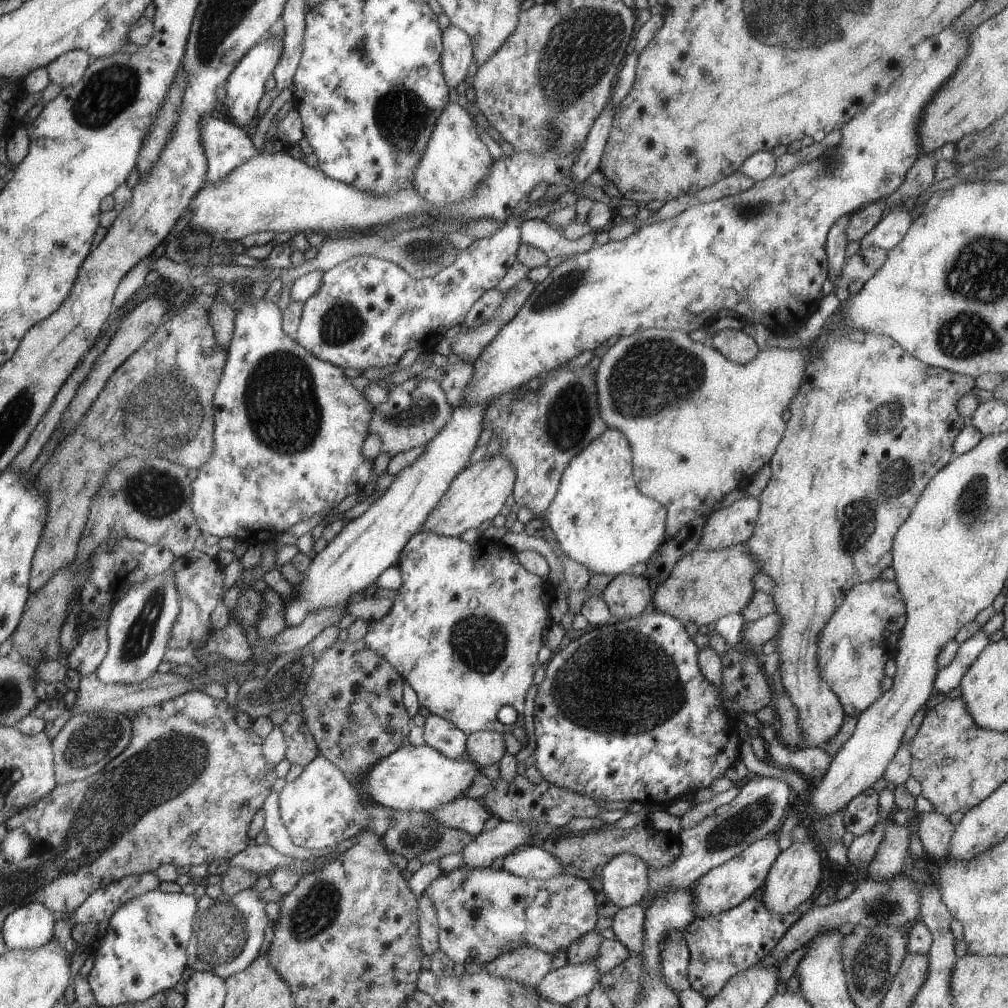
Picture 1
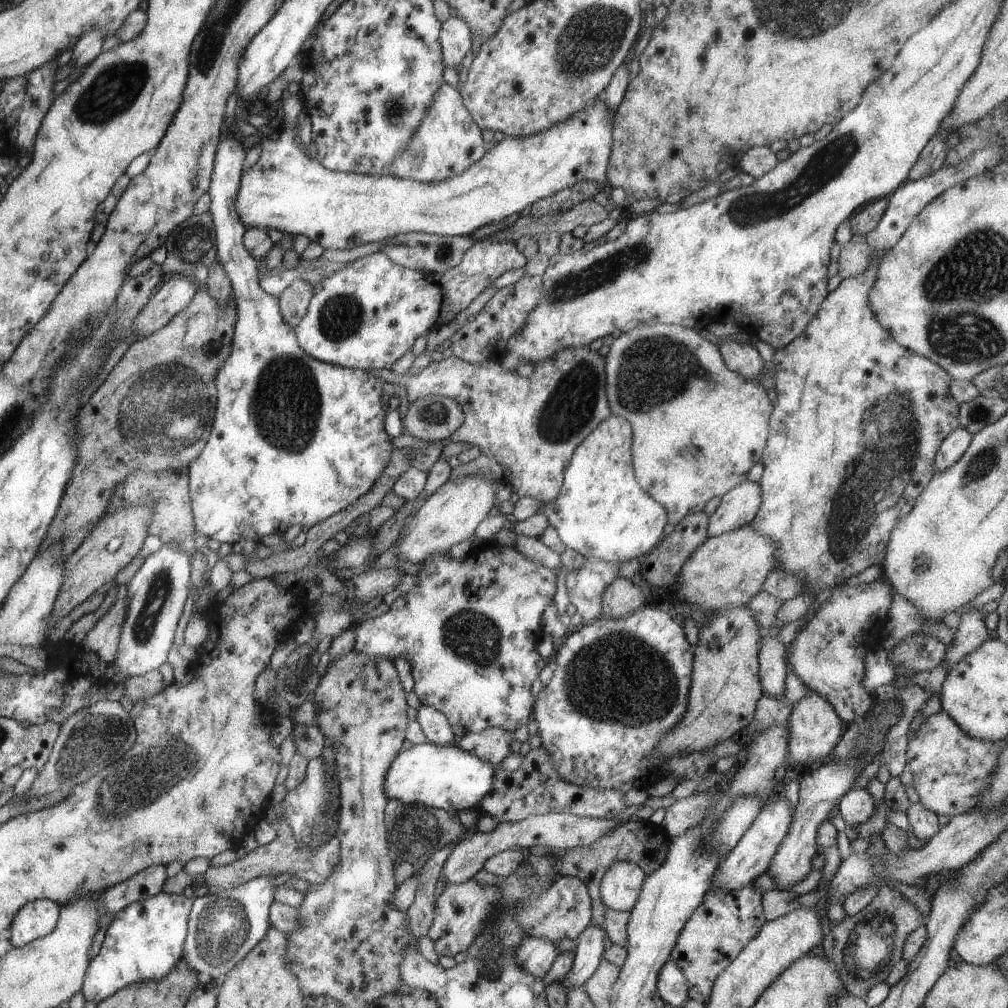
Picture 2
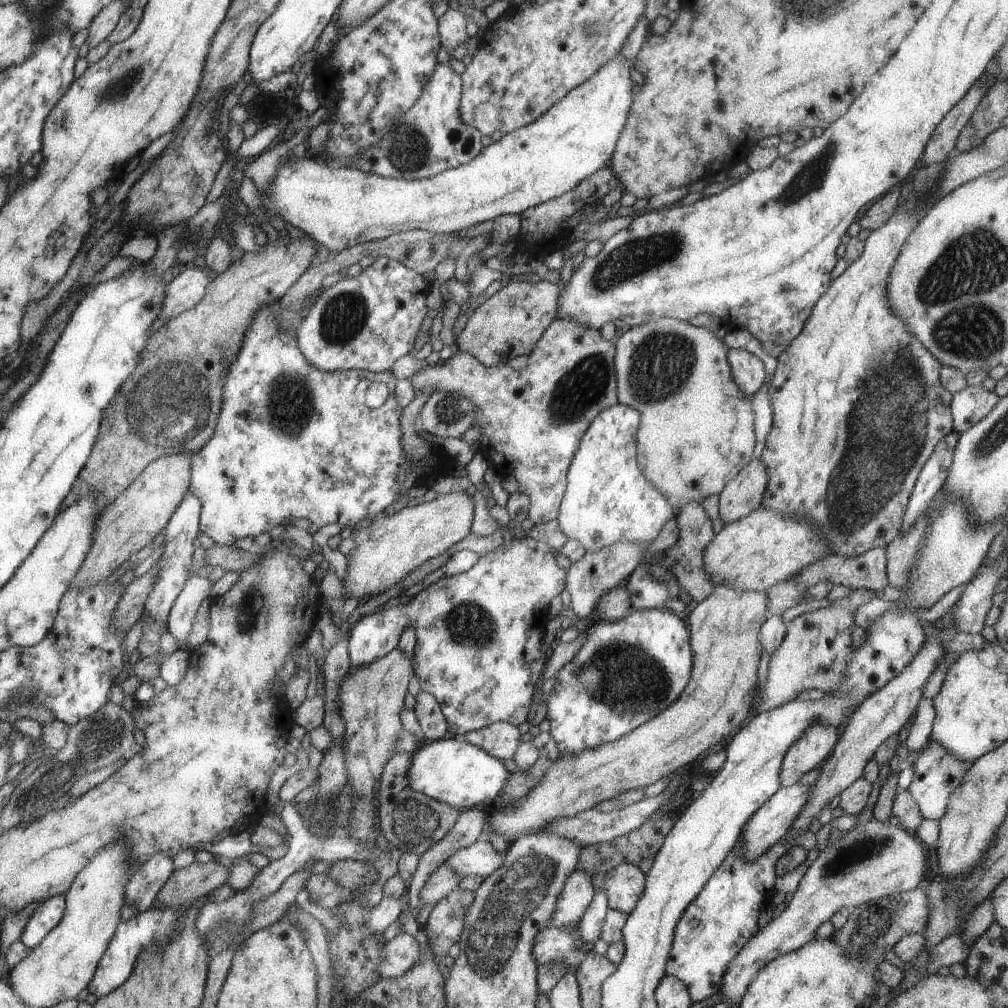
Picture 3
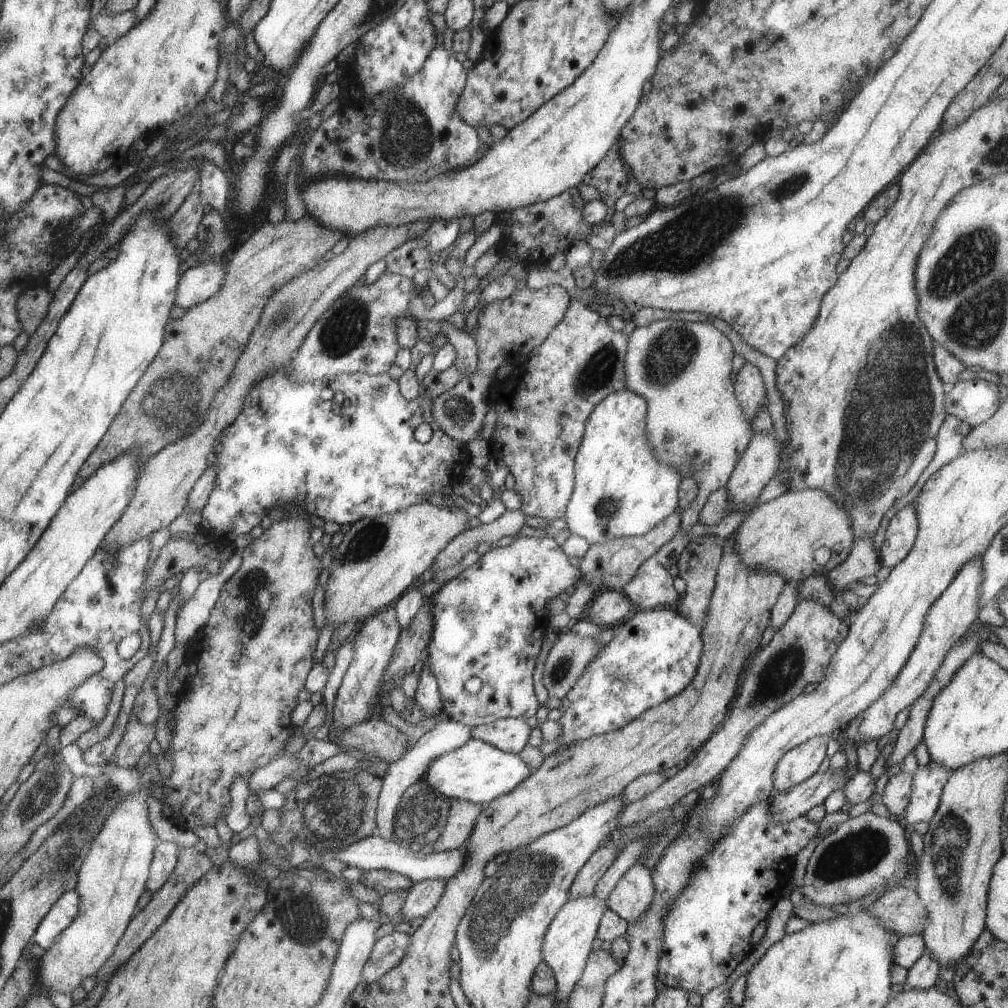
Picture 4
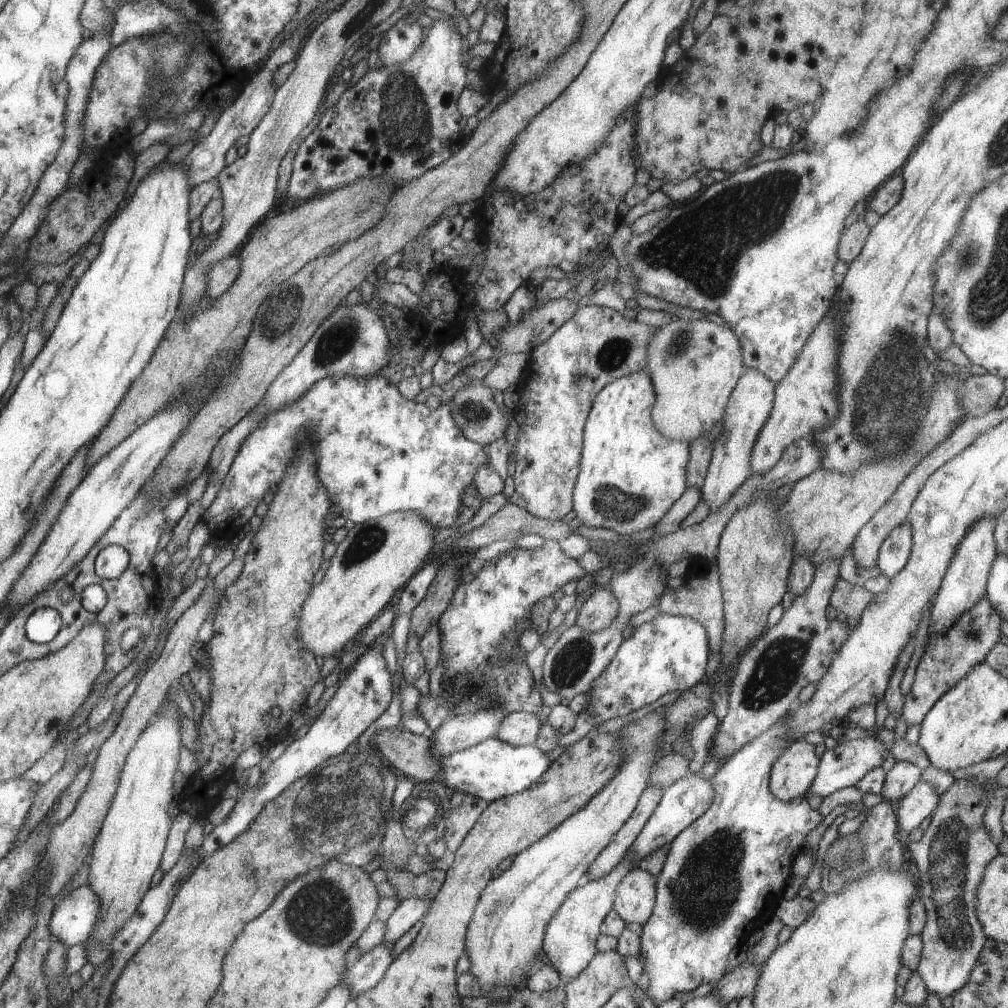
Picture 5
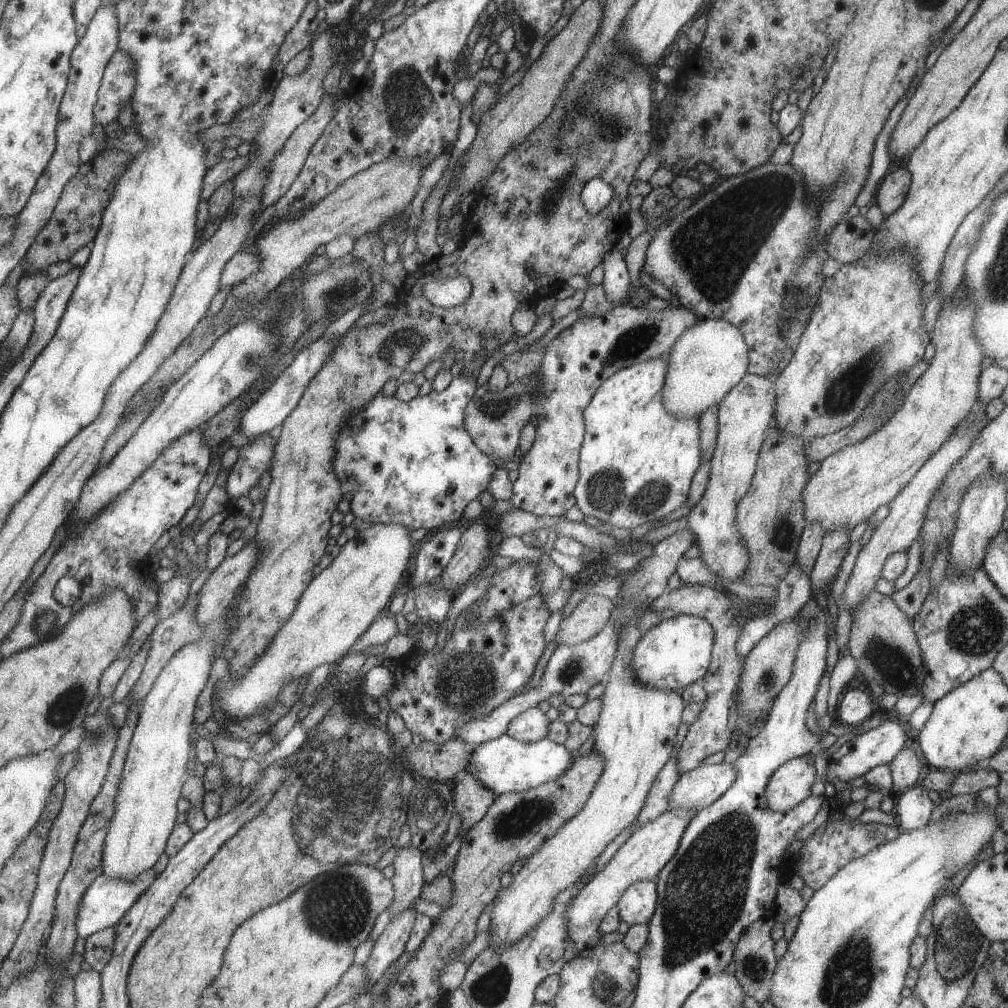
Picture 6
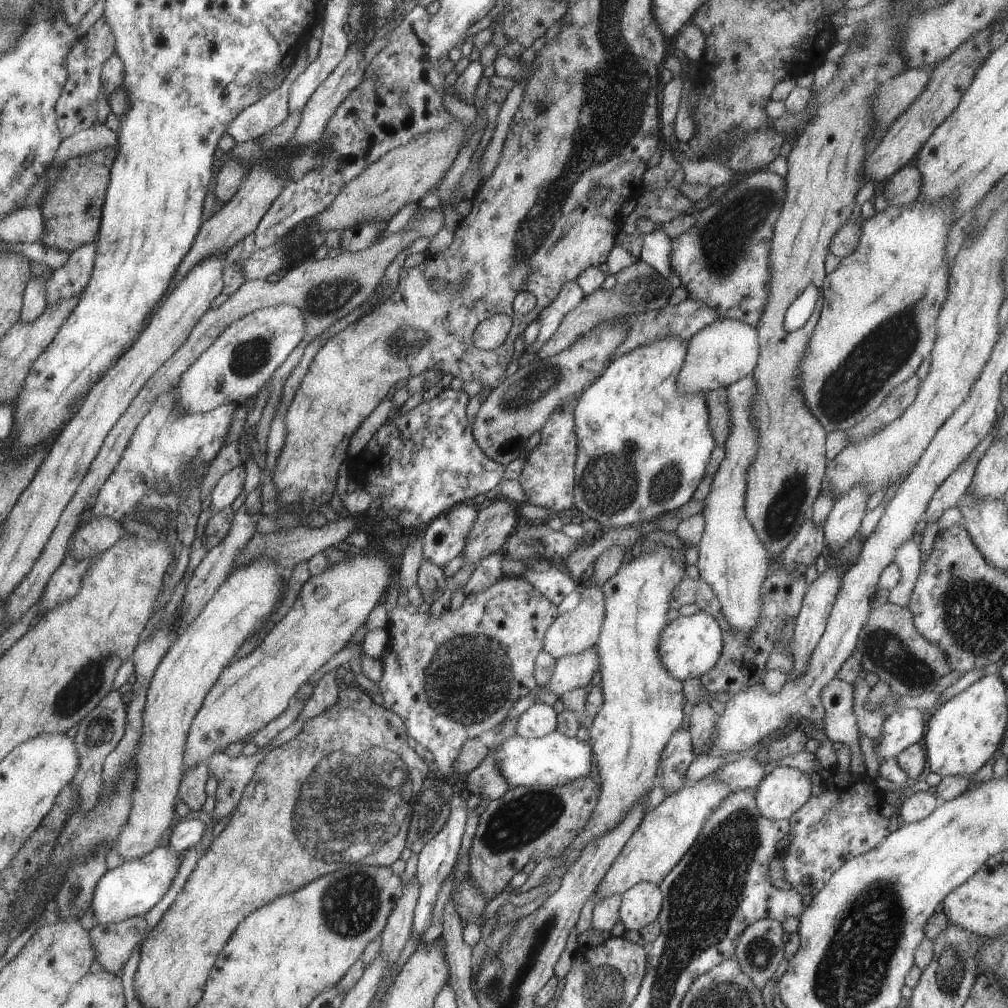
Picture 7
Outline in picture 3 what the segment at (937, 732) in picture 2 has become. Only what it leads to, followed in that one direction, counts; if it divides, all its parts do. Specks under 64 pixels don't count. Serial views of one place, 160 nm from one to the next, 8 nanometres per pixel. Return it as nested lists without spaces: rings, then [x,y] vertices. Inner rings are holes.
[[[930,739],[922,748],[916,761],[913,762],[914,776],[910,785],[910,794],[918,803],[921,815],[924,818],[940,820],[947,811],[950,795],[964,780],[965,774],[970,770],[972,761],[963,761],[956,758],[946,747],[936,739]]]

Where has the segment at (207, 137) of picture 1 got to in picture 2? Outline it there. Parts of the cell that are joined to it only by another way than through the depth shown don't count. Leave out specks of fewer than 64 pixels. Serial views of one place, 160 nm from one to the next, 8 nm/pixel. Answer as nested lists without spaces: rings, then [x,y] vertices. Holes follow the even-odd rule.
[[[225,129],[220,136],[208,192],[211,198],[209,213],[214,223],[217,261],[231,284],[237,322],[232,352],[217,373],[216,420],[208,444],[188,466],[190,490],[199,535],[206,534],[221,543],[234,544],[242,538],[260,543],[264,536],[274,532],[282,536],[294,524],[306,528],[314,526],[356,502],[374,486],[386,468],[392,446],[382,428],[384,410],[380,396],[385,381],[368,371],[336,366],[310,356],[297,341],[295,328],[285,321],[280,299],[269,295],[259,285],[257,260],[243,245],[247,228],[235,209],[246,152],[239,135]]]

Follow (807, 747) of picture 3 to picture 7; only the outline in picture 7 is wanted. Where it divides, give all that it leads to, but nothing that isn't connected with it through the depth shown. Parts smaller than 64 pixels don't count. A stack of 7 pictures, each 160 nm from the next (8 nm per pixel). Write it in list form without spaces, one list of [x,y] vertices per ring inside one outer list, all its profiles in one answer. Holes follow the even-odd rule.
[[[786,765],[772,767],[756,788],[755,801],[762,816],[775,821],[789,819],[810,800],[812,786],[804,771]]]

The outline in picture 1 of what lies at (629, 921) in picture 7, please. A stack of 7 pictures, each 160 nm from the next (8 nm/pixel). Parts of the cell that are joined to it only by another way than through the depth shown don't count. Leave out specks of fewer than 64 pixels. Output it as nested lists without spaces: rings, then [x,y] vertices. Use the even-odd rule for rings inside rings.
[[[620,853],[609,860],[599,874],[603,882],[601,890],[620,909],[638,905],[642,902],[649,887],[648,871],[649,866],[639,856]]]

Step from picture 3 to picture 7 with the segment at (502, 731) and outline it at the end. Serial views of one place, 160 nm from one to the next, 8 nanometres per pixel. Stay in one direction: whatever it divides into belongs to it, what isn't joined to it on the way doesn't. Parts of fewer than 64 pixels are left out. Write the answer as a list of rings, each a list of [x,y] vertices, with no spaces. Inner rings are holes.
[[[534,703],[517,718],[516,730],[525,739],[539,739],[556,731],[556,712],[545,703]]]

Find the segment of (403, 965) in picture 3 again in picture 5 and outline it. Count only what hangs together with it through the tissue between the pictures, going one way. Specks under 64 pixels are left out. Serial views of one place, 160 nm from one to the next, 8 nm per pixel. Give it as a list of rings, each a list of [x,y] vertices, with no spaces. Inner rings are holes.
[[[382,941],[346,970],[345,978],[341,981],[350,988],[350,996],[353,999],[373,989],[385,977],[389,966],[395,960],[392,948],[393,944]]]

